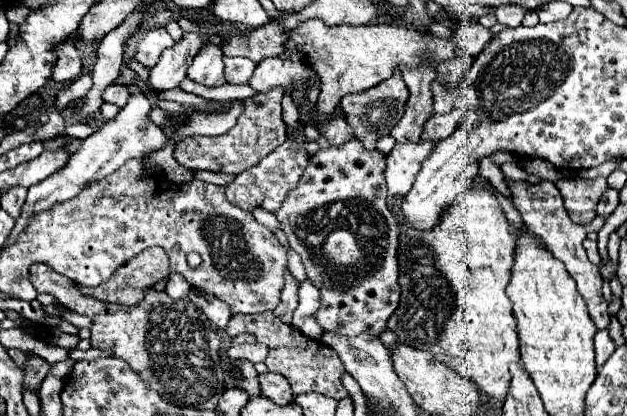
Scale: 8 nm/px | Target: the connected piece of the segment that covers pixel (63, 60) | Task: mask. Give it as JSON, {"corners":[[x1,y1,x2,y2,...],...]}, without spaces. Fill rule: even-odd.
{"corners":[[67,40,67,42,59,44,55,52,57,52,59,60,57,60,57,66,53,68,51,78,55,82,61,82,61,84,75,80,81,74,81,58,79,58,77,48,73,44,69,44,69,40]]}

